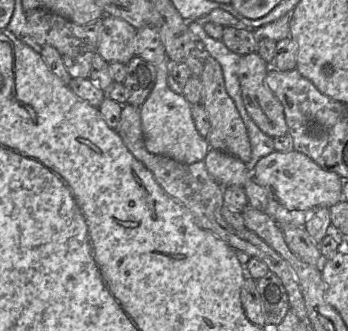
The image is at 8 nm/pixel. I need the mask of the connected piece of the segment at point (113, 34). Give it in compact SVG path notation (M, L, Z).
M103 16L98 54L108 63L127 64L136 56L136 33L137 29L127 21Z

